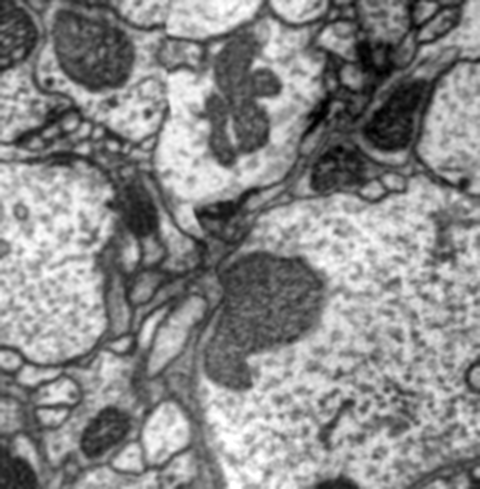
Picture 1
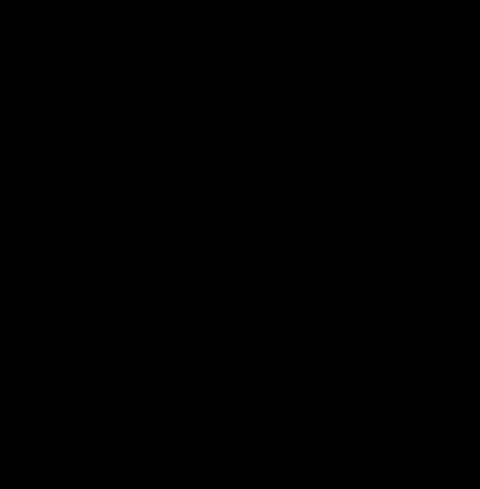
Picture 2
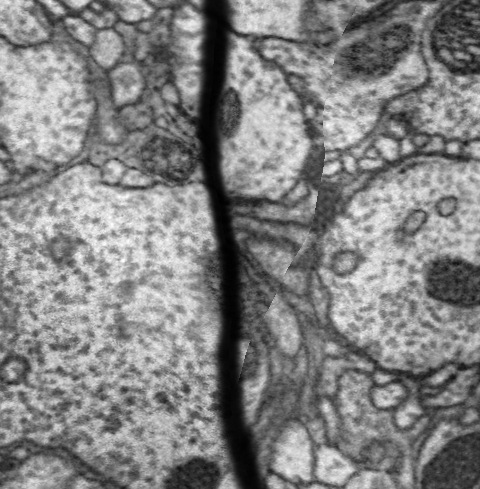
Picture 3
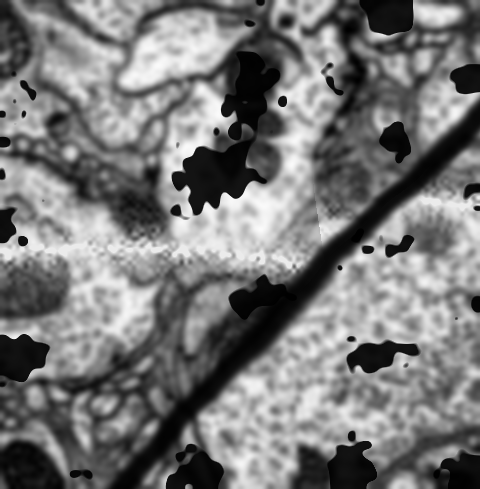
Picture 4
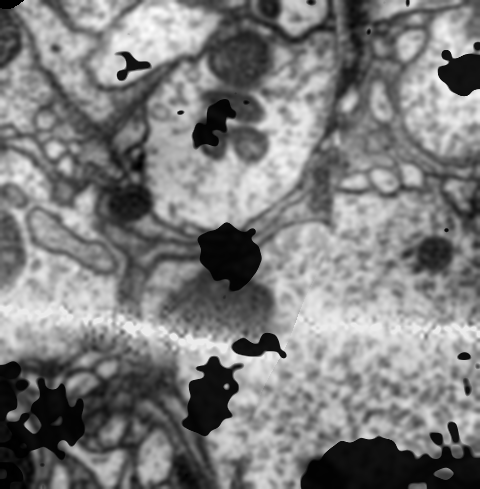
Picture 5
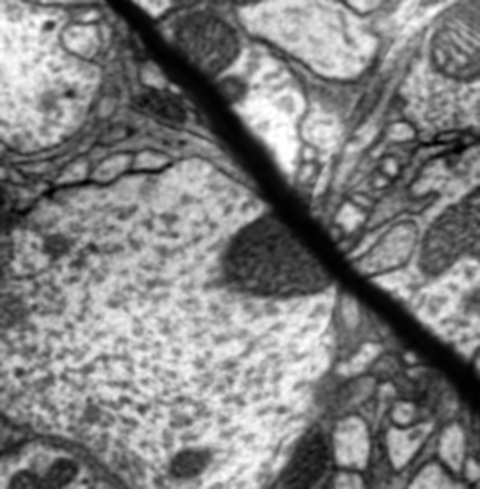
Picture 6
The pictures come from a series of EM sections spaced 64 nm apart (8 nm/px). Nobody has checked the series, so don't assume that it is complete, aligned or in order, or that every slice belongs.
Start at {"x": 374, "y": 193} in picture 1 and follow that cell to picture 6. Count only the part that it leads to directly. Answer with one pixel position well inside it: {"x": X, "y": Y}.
{"x": 147, "y": 161}

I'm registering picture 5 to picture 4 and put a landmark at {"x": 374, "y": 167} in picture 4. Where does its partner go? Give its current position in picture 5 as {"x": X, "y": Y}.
{"x": 364, "y": 146}

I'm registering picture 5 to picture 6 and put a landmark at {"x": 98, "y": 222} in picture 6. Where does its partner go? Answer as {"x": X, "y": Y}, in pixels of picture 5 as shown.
{"x": 392, "y": 232}

